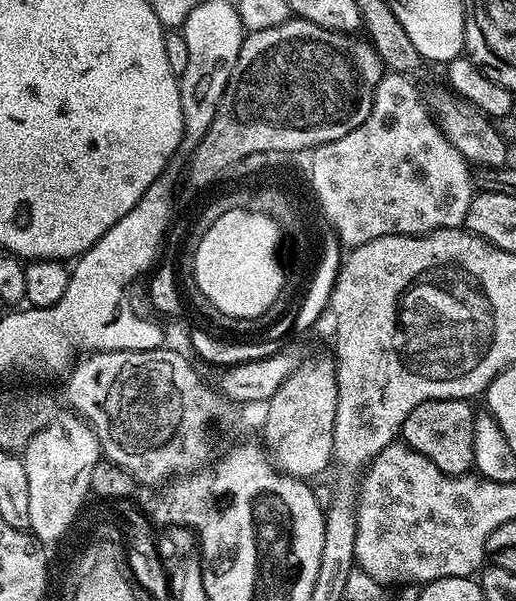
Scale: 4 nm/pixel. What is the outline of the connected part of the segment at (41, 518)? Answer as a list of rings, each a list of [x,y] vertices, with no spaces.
[[[56,412],[55,418],[21,451],[29,478],[30,532],[36,541],[59,541],[71,529],[83,500],[89,497],[91,472],[101,460],[99,440],[90,425],[74,412]]]

